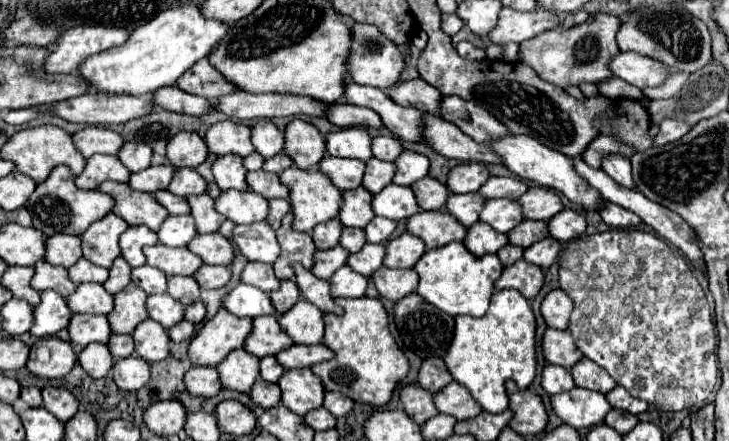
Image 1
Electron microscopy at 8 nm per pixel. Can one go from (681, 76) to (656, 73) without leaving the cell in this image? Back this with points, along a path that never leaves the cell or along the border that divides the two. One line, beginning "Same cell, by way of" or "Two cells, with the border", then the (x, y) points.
Two cells, with the border (643, 90), (645, 88), (654, 88), (662, 86), (671, 77), (671, 74), (673, 74), (674, 71)

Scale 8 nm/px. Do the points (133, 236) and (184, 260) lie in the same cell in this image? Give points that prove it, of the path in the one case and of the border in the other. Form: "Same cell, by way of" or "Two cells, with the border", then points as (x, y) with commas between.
Two cells, with the border (147, 264), (147, 259), (144, 255), (143, 250), (147, 246), (154, 246), (157, 245), (159, 242)

